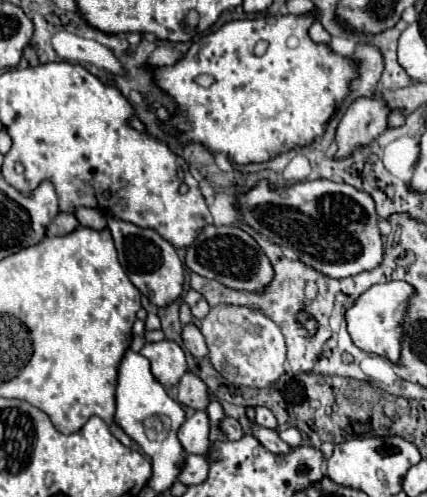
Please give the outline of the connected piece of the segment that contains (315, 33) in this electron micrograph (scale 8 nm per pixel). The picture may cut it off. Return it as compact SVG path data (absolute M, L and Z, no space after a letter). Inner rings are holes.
M317 17L313 19L313 23L311 23L311 27L309 27L309 37L311 37L315 43L321 43L321 45L331 47L331 35L321 27L321 23L319 23Z

